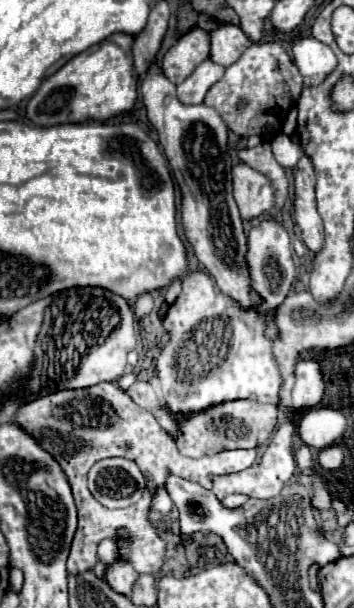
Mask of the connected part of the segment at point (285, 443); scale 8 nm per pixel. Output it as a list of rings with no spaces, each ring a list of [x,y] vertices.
[[[282,408],[282,410],[286,412],[290,422],[282,424],[276,430],[270,446],[266,448],[266,452],[264,452],[264,456],[262,456],[262,460],[258,464],[254,464],[252,468],[246,468],[244,472],[236,472],[236,474],[228,474],[228,476],[218,476],[216,478],[216,484],[214,484],[212,492],[218,498],[222,498],[226,494],[246,494],[246,496],[254,496],[254,498],[272,498],[272,496],[280,494],[280,488],[294,478],[294,474],[296,474],[296,460],[294,460],[296,426],[292,422],[294,420],[294,412],[290,412],[286,408]]]

